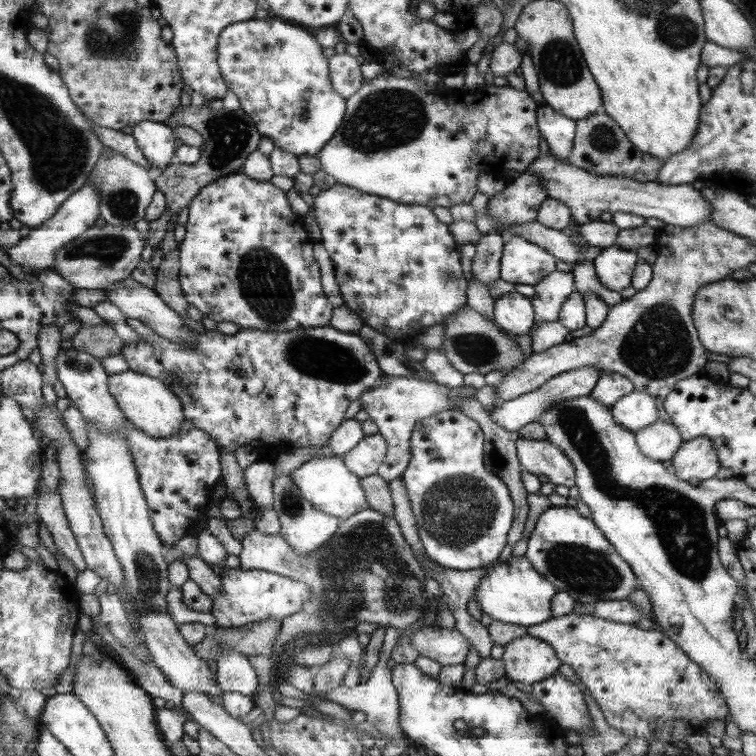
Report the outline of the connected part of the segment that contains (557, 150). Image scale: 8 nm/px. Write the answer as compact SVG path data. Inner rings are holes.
M544 103L538 109L538 128L541 128L542 138L548 142L549 153L560 161L568 160L576 143L577 120Z

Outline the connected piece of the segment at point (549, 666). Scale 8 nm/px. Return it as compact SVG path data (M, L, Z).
M529 635L507 644L502 660L505 661L505 676L527 685L550 678L561 664L553 645Z

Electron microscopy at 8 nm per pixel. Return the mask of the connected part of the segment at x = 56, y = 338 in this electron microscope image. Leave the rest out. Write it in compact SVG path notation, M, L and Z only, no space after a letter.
M47 326L41 330L39 334L39 343L37 350L42 357L41 376L43 381L50 385L54 385L58 378L58 371L56 371L56 357L60 353L62 347L62 336L60 335L61 329L57 326Z

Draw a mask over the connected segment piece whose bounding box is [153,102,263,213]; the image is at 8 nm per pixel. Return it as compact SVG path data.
M208 102L202 106L189 105L178 108L167 118L164 124L170 128L175 126L189 126L202 135L204 147L201 158L194 164L182 164L174 160L162 172L153 176L157 190L165 193L167 204L172 213L180 212L202 188L208 186L215 179L242 171L244 161L255 151L258 151L260 139L263 137L256 128L254 121L242 109L229 111L215 110L209 107Z

